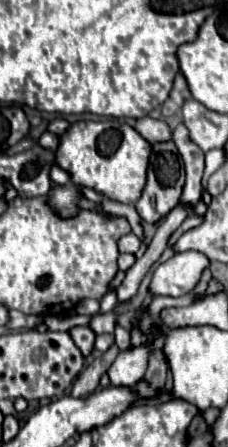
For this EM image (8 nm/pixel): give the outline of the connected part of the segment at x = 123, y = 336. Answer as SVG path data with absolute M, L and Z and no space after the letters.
M116 325L114 335L115 344L119 347L120 350L125 350L130 346L130 331L122 328L119 325Z

